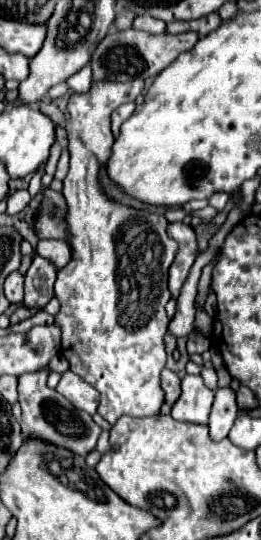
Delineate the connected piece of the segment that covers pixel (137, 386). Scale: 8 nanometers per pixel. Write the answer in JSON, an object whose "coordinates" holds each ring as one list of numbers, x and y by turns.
{"coordinates":[[143,80,97,82,89,92,73,94,69,100,71,120,67,124,67,134,71,168,63,180,63,196,67,202,65,224,69,230,67,244,71,248,71,260,57,272,55,298,59,300,61,308,55,314,55,326,61,328,61,348,67,352,63,356,71,362,71,370,95,386,95,390,101,394,97,412,109,424,115,424,125,414,141,418,155,416,165,402,163,390,159,386,159,374,165,368,167,358,163,344,169,324,165,304,171,298,167,288,167,270,175,260,177,242,167,234,169,222,165,216,113,204,101,192,97,182,99,166,107,162,113,146,111,112,125,102,133,102,141,92]]}

